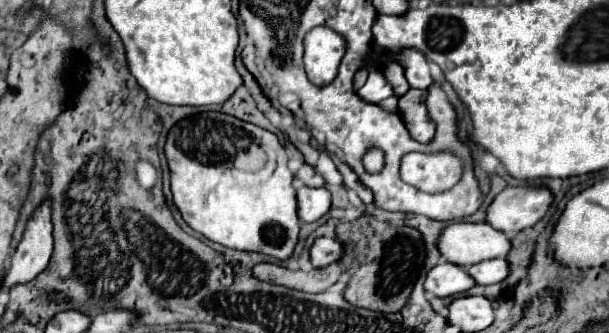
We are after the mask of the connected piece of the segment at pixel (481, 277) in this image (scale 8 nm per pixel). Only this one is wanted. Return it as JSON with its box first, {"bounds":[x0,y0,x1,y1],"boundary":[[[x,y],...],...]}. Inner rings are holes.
{"bounds":[469,259,511,285],"boundary":[[[489,259],[483,263],[477,263],[469,269],[469,275],[475,279],[477,285],[493,285],[499,283],[511,273],[511,267],[507,265],[507,259]]]}

